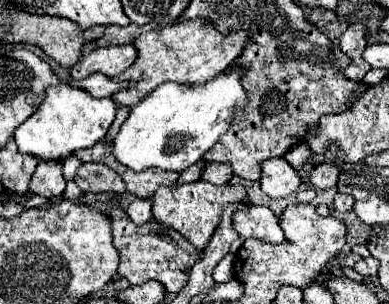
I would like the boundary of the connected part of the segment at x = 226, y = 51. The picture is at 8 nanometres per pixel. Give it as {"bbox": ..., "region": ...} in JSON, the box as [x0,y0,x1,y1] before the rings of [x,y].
{"bbox":[113,18,251,108],"region":[[[205,18],[181,20],[167,28],[145,32],[133,42],[139,50],[135,66],[127,68],[119,78],[115,78],[115,80],[133,80],[135,84],[117,92],[113,100],[133,108],[137,102],[141,102],[141,98],[145,98],[151,90],[155,90],[163,82],[169,80],[179,84],[207,82],[207,78],[213,78],[213,74],[227,70],[233,64],[233,60],[241,56],[247,38],[251,38],[247,30],[231,30],[229,34],[223,34],[211,20]]]}

